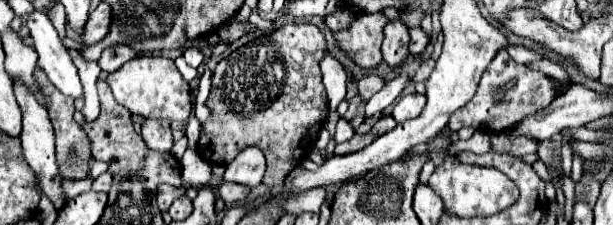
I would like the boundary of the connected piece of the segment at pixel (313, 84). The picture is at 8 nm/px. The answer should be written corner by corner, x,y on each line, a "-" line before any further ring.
290,23
269,37
260,35
248,41
222,59
214,69
212,91
206,101
210,117
200,129
200,155
214,165
226,165
244,147
256,145
268,163
264,185
280,189
286,175
314,149
318,131
328,117
320,71
324,51
326,39
316,25

